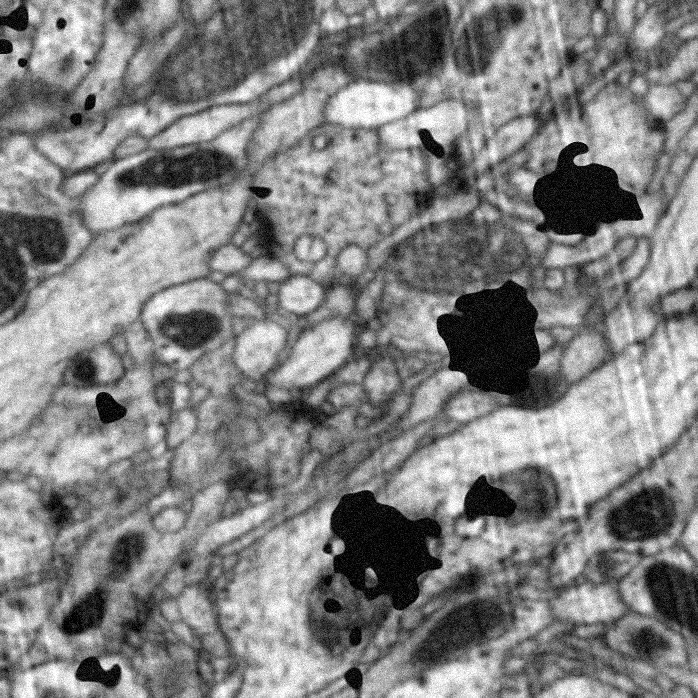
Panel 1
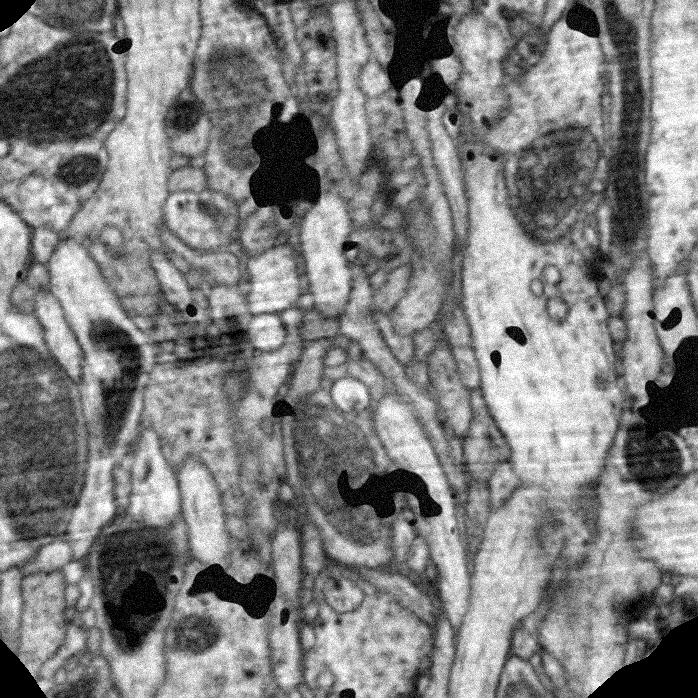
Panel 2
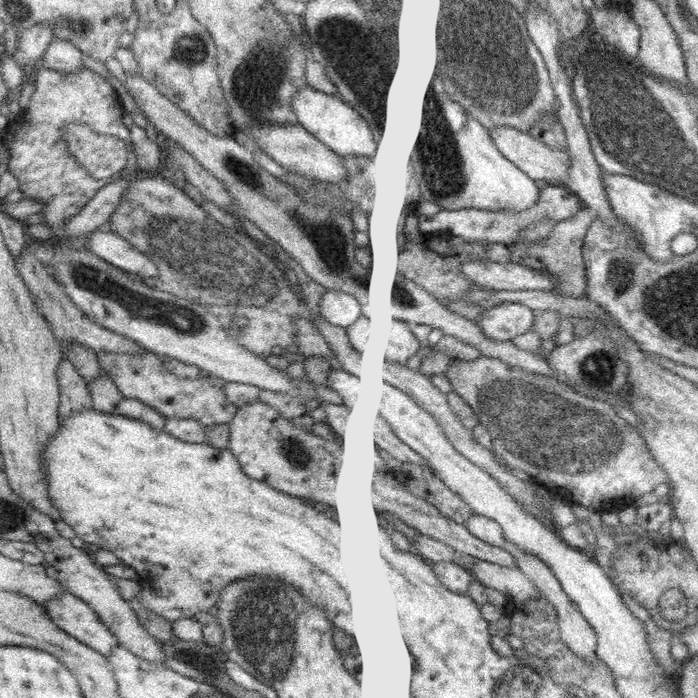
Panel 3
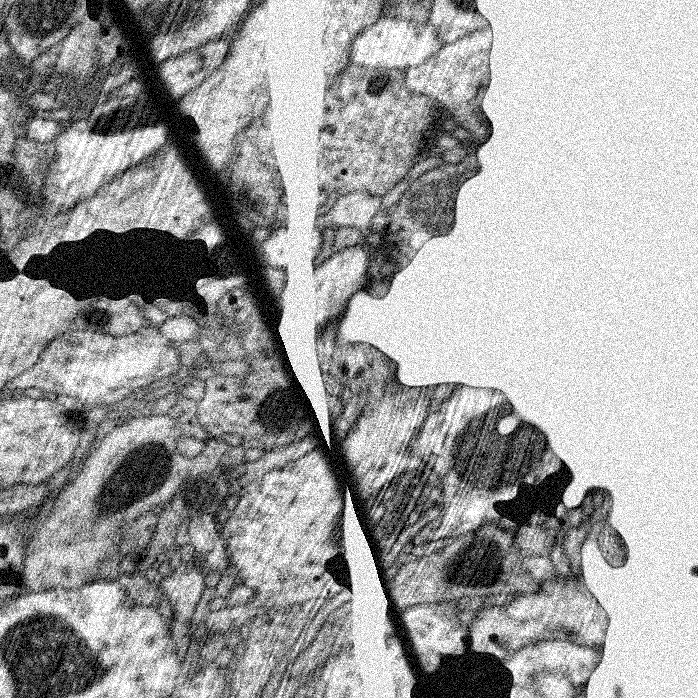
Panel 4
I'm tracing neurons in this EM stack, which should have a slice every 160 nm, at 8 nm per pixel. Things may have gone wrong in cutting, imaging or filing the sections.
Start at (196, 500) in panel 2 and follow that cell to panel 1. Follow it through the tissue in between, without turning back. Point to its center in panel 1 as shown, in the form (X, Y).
(436, 128)

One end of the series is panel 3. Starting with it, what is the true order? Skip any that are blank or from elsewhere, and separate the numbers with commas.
3, 2, 1, 4

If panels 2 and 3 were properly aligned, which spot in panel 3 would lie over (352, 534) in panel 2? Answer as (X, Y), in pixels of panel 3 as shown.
(145, 212)

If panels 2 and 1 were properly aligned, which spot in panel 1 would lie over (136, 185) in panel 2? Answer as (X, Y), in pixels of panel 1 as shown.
(106, 282)

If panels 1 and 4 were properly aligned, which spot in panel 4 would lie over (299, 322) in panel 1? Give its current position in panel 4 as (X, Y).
(281, 276)

